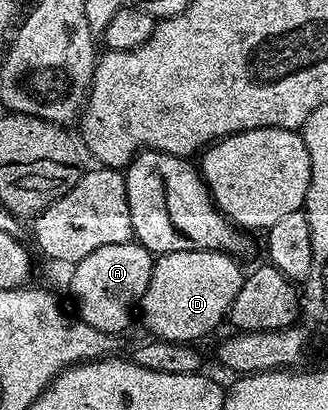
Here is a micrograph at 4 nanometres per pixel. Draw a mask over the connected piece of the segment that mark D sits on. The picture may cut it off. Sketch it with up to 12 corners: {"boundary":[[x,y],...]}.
{"boundary":[[222,250],[159,255],[138,307],[152,338],[199,343],[246,274]]}

